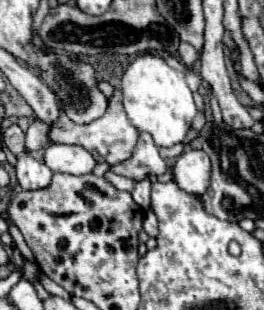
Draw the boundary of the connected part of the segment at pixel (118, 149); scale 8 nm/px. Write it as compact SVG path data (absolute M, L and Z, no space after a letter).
M116 90L114 98L108 102L108 112L100 120L94 120L92 124L86 124L86 126L72 124L72 120L68 120L64 116L64 112L60 110L60 120L50 130L50 138L52 138L52 142L58 142L58 144L78 144L78 146L86 148L98 162L106 162L110 166L126 162L136 148L136 128L132 126L132 122L128 120L128 116L122 108L120 90Z

